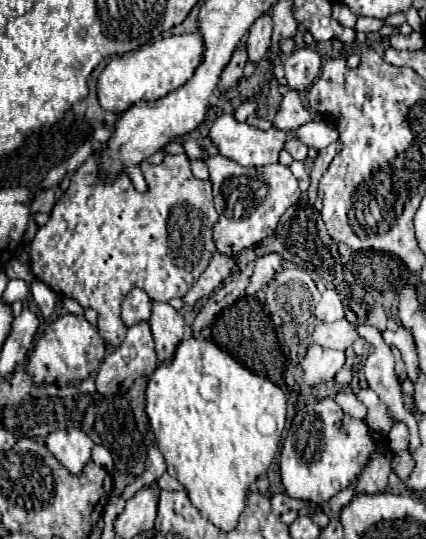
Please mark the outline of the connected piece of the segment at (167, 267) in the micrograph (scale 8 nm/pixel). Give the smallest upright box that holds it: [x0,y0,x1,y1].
[29,154,219,348]

